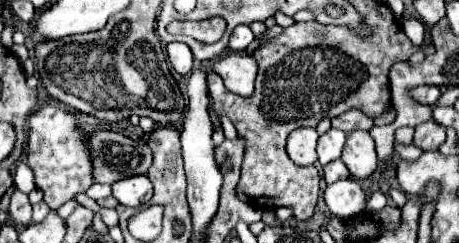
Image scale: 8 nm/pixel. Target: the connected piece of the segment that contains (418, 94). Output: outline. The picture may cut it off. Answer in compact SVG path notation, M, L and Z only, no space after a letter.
M421 85L421 87L415 87L411 91L413 99L417 103L423 103L423 105L431 105L435 103L439 97L441 97L441 89L439 87L429 87L429 85Z

